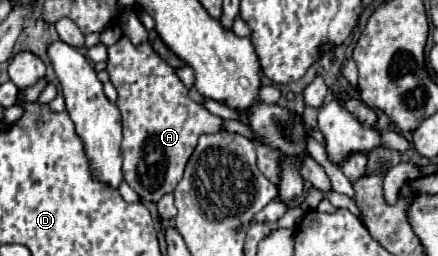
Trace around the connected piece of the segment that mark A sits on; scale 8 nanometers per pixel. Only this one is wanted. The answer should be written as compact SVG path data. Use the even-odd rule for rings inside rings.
M121 36L119 42L107 48L107 72L111 76L113 86L117 88L117 106L123 118L123 176L125 182L141 196L141 200L157 202L163 194L173 192L179 178L183 178L183 170L187 160L191 158L197 140L201 134L215 134L225 130L225 120L221 116L211 114L203 104L197 104L189 98L189 90L183 86L175 68L169 66L149 42L135 46L127 36Z

